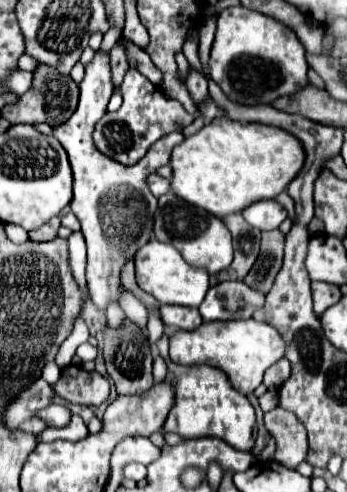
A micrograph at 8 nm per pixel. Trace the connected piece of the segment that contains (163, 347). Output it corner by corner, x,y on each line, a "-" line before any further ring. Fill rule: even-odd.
164,334
162,340
158,342
160,356
166,360
170,380
174,384
174,406
166,418
164,430
166,432
176,432
182,438
202,438
202,436
214,436
222,438
224,442
230,442
236,450
250,452
254,446
254,426
256,426
256,416
250,400
242,394
238,394
228,376
222,370
216,370
212,366
180,366
170,360
168,354
168,336

